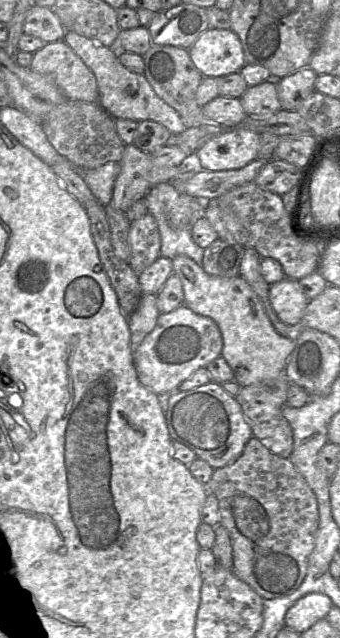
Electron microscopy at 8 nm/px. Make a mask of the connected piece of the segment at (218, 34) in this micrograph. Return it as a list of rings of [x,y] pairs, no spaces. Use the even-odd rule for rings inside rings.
[[[207,29],[188,52],[203,77],[240,72],[246,64],[242,44],[231,29]]]

